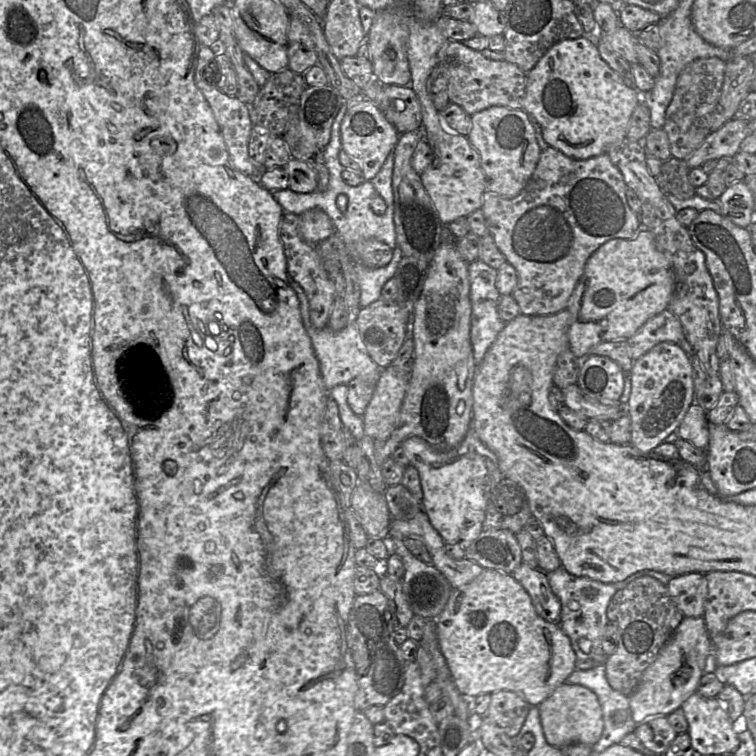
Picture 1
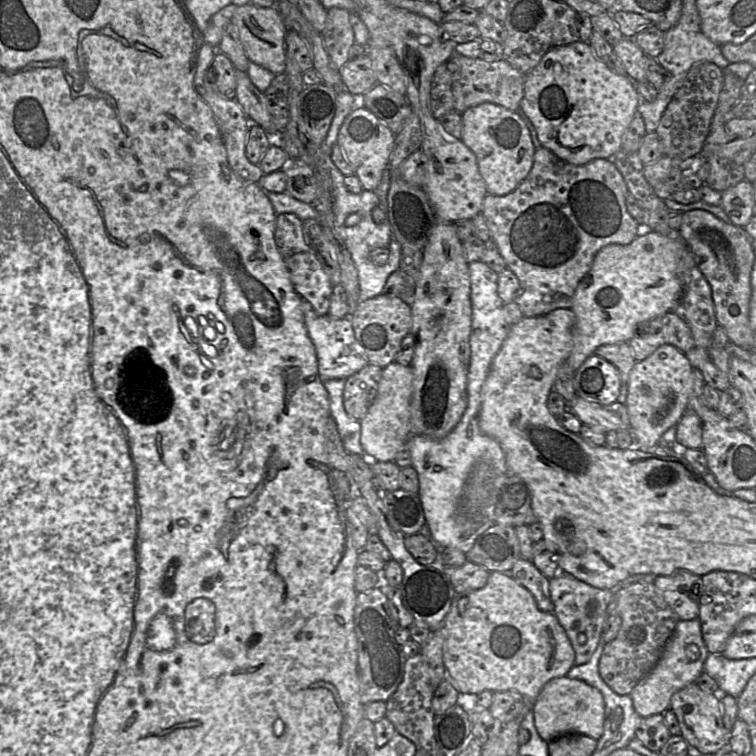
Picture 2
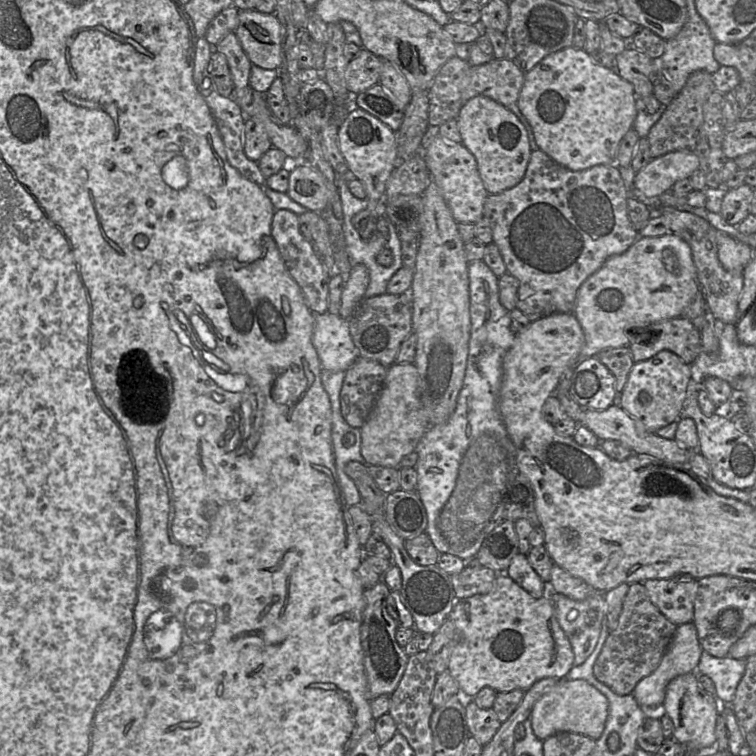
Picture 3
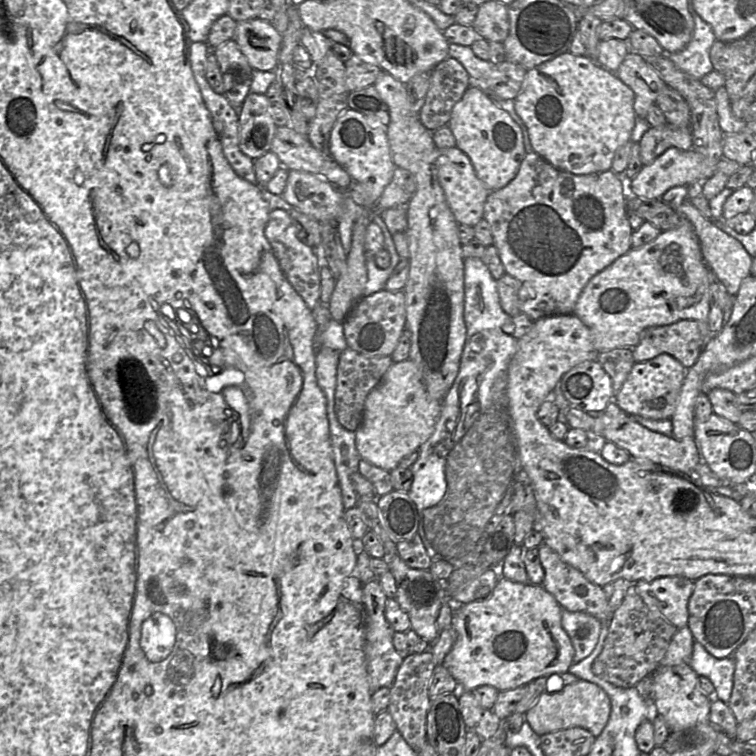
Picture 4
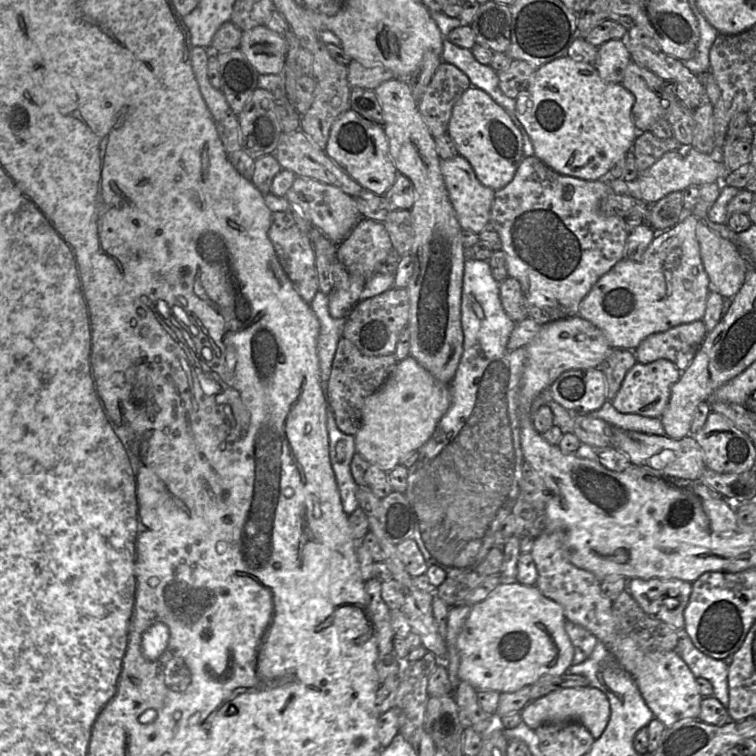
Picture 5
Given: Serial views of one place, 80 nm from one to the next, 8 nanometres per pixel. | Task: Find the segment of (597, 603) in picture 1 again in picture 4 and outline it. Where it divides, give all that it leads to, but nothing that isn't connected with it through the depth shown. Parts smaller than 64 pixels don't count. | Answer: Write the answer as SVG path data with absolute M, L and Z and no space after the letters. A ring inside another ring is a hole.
M563 610L562 627L574 647L573 664L576 664L588 657L594 650L602 623L588 613Z

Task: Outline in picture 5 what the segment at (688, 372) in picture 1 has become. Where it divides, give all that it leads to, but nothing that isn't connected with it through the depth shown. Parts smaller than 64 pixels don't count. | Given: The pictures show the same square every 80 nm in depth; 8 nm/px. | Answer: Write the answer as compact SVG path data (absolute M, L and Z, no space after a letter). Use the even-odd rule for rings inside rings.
M658 359L648 364L637 362L626 374L611 403L620 413L660 418L669 402L672 387L678 382L681 374L682 371L667 359Z

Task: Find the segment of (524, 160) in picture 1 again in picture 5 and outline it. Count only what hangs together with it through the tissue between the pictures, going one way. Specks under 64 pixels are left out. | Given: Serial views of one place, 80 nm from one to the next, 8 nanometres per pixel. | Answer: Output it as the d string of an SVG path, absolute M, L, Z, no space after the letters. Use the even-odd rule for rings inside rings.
M470 86L455 103L448 123L447 134L454 142L458 155L464 157L471 165L477 179L494 191L509 184L524 158L521 133L508 114L486 92Z

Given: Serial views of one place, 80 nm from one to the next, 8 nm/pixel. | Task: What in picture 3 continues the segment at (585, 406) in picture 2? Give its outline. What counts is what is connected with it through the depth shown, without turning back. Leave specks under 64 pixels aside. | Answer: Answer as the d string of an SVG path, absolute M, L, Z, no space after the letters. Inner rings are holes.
M612 404L606 410L583 409L581 414L581 424L592 431L600 441L615 440L629 448L634 454L651 455L656 458L666 460L671 463L689 463L691 451L683 447L675 439L665 439L656 433L649 433L630 416L620 405Z

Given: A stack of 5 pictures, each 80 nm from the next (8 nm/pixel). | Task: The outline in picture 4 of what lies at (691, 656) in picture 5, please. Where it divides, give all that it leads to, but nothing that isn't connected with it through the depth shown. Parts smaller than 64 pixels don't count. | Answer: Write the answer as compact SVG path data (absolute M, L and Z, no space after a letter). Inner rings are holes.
M694 642L688 665L698 676L707 677L715 688L714 699L724 703L730 700L735 662L732 657L717 659L698 642Z

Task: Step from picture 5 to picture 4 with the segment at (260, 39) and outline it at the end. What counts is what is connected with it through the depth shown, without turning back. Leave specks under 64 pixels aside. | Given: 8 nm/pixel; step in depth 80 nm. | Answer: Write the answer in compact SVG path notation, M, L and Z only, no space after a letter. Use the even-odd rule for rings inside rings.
M259 18L239 21L233 39L254 70L277 68L282 35L271 23Z

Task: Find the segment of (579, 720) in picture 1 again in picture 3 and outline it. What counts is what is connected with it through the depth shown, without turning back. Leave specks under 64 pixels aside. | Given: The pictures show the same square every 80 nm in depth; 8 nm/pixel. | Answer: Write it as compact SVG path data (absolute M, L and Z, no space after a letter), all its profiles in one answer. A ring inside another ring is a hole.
M560 679L535 703L530 720L533 732L542 741L561 732L586 735L596 741L603 733L608 713L608 699L586 680Z

